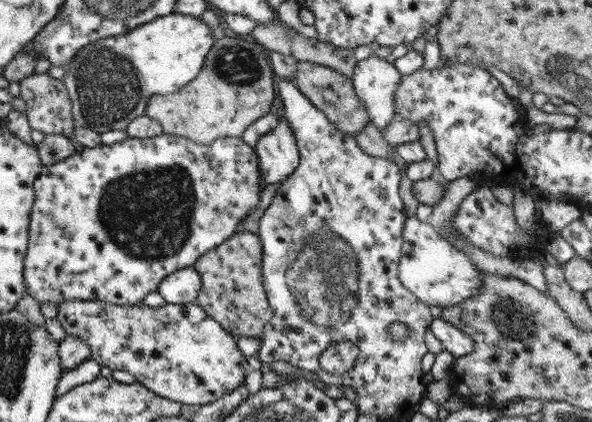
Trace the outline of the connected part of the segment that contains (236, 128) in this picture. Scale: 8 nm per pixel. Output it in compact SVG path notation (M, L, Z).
M224 36L211 45L203 59L201 70L185 88L167 96L163 94L150 96L144 108L144 115L156 120L161 125L163 133L186 138L195 144L211 144L211 141L223 137L241 137L243 130L253 120L269 113L276 94L274 78L265 47L237 36L235 38Z

